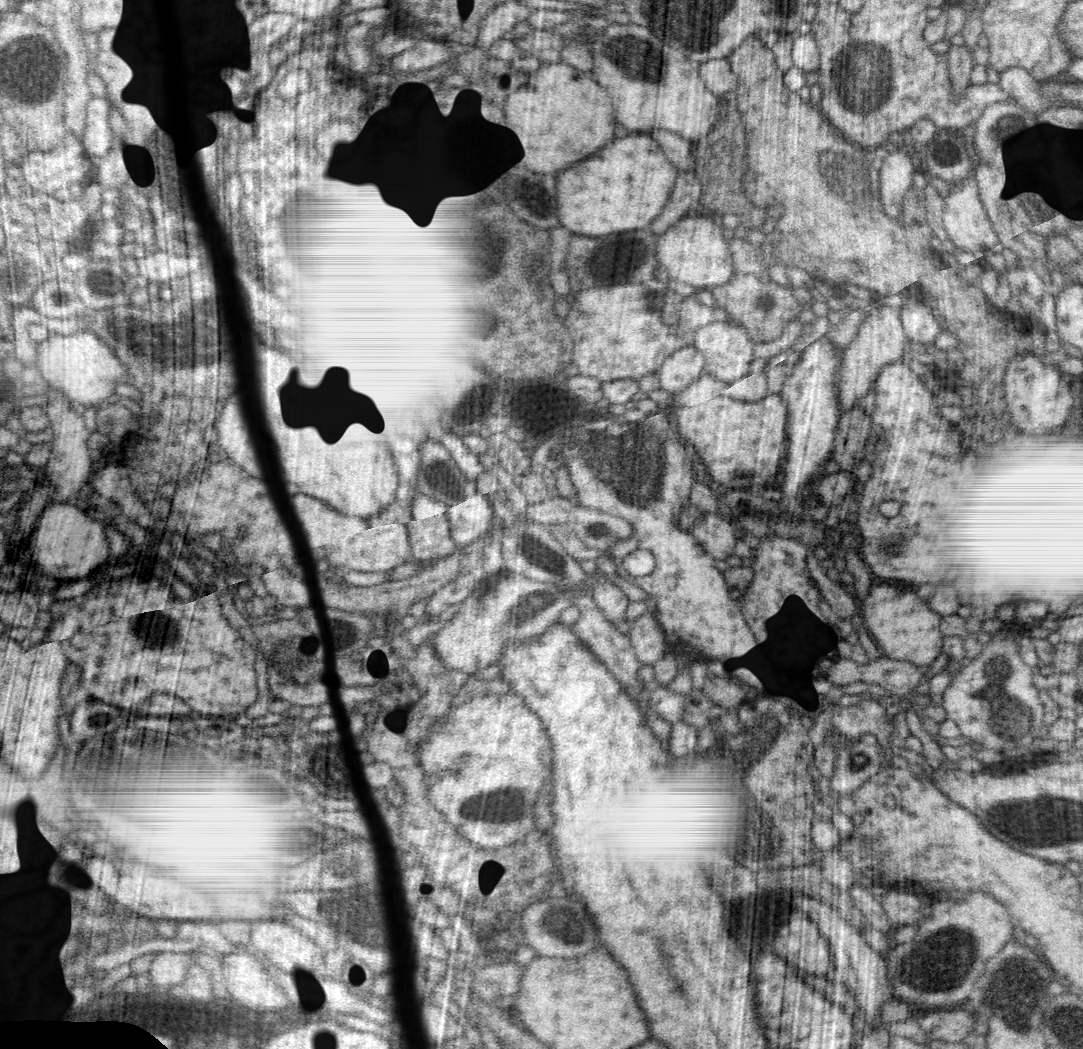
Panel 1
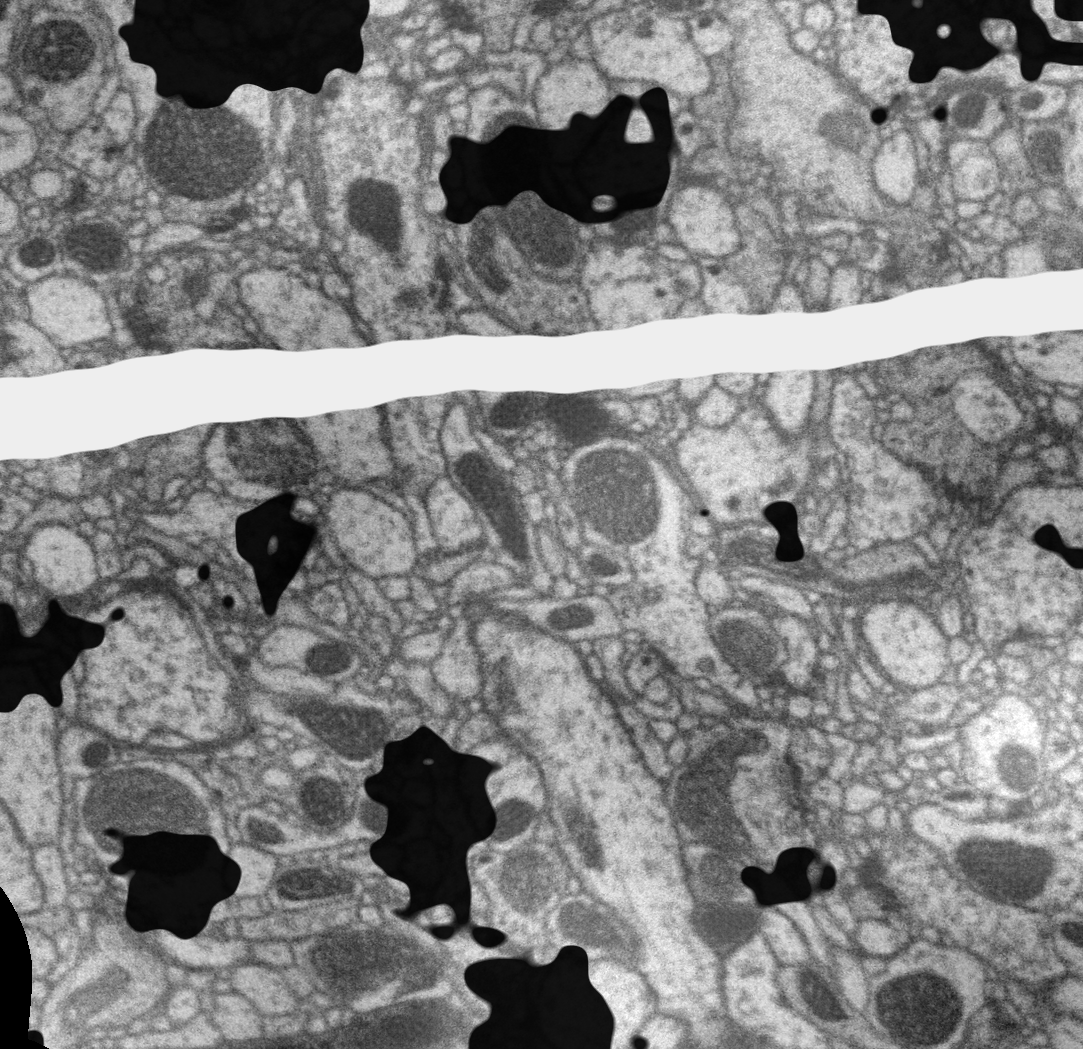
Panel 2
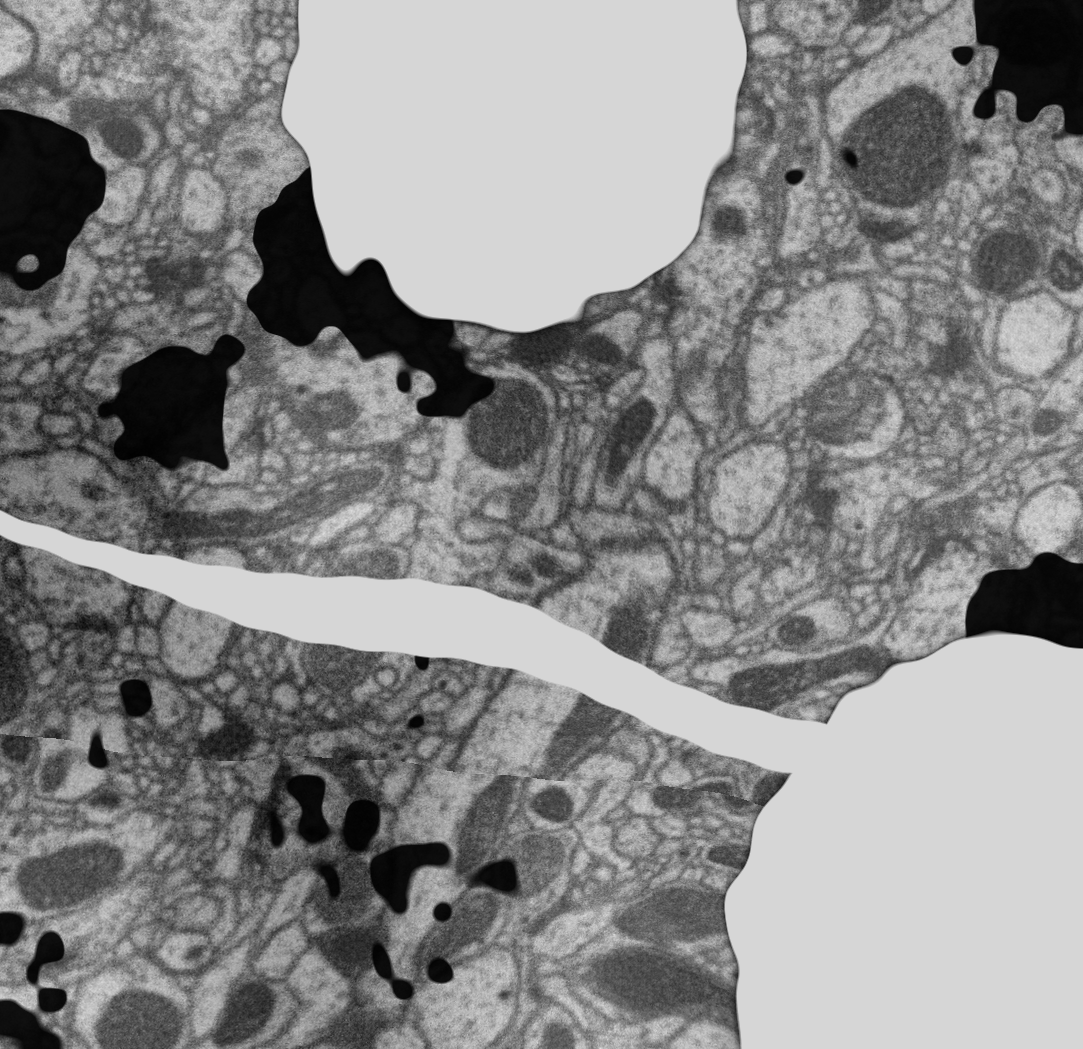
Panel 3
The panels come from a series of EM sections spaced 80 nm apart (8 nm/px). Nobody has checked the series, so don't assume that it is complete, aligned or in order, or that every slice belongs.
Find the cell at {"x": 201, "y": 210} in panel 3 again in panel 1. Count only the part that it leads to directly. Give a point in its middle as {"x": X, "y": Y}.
{"x": 898, "y": 171}

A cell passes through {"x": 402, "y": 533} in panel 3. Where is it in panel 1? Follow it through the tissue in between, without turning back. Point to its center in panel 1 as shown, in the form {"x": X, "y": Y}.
{"x": 714, "y": 533}

